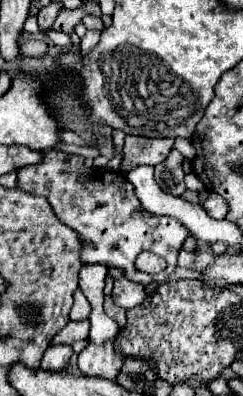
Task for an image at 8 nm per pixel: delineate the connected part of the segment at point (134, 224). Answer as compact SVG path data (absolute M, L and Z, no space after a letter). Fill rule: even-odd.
M47 150L43 152L43 160L39 164L29 164L17 170L17 188L47 198L57 218L79 234L83 244L79 256L83 264L119 268L125 278L137 284L163 284L177 268L177 254L189 236L189 230L175 218L151 216L149 212L143 212L131 182L121 178L121 172L113 172L109 168L85 168L81 156L61 150ZM143 250L163 256L169 264L167 270L161 274L139 272L135 268L135 258Z

